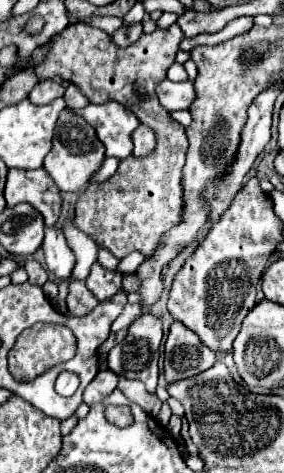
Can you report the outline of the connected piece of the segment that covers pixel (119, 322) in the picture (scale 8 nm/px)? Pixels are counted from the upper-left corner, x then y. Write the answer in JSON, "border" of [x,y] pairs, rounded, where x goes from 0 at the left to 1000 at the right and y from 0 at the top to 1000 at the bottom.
{"border":[[[486,641],[444,643],[430,662],[391,687],[391,700],[412,702],[426,696],[451,693],[461,687],[461,683],[496,664],[496,649]]]}

